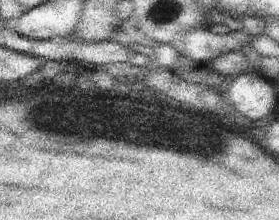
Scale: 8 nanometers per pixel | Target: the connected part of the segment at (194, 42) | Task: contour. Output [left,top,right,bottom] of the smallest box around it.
[183,26,243,64]

